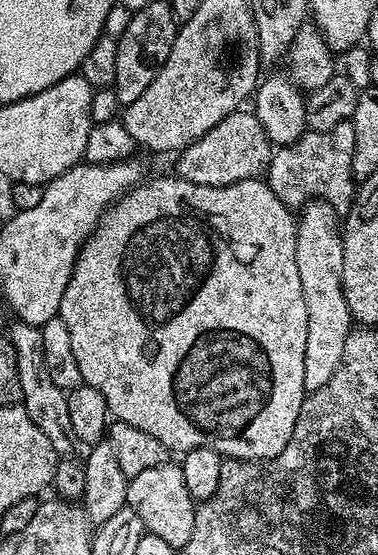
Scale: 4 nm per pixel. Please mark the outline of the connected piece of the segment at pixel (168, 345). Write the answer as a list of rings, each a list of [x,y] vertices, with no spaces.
[[[170,176],[170,178],[153,178],[153,179],[151,179],[151,178],[152,178],[152,177],[150,177],[150,178],[149,178],[149,179],[148,179],[148,180],[145,180],[145,181],[142,181],[142,182],[141,182],[141,183],[140,183],[140,184],[138,184],[138,185],[136,185],[136,186],[134,186],[134,187],[133,187],[133,189],[131,189],[131,190],[129,190],[129,191],[127,191],[127,192],[126,192],[126,193],[125,193],[125,195],[124,195],[124,196],[122,196],[122,198],[119,198],[119,199],[117,199],[117,201],[116,201],[116,202],[114,202],[114,203],[113,203],[113,205],[112,205],[112,206],[110,206],[110,207],[108,207],[108,209],[106,209],[106,211],[105,211],[105,213],[104,213],[104,214],[102,214],[102,215],[101,215],[101,221],[100,221],[100,222],[98,222],[98,223],[97,223],[97,226],[96,226],[96,227],[95,227],[95,229],[94,229],[94,230],[93,230],[93,233],[92,233],[92,234],[90,234],[90,235],[89,235],[89,237],[88,237],[88,238],[86,238],[86,240],[85,240],[85,243],[84,243],[84,244],[82,244],[82,245],[81,245],[81,250],[80,250],[80,251],[79,251],[79,252],[78,252],[78,254],[77,254],[77,259],[76,259],[76,260],[75,260],[75,268],[74,268],[74,269],[73,269],[73,271],[72,271],[72,272],[71,272],[71,280],[67,280],[67,292],[63,292],[63,300],[62,300],[62,301],[61,301],[61,313],[60,313],[60,315],[59,315],[59,317],[61,317],[61,319],[62,319],[62,320],[63,320],[63,324],[67,324],[67,332],[71,332],[71,349],[73,349],[73,351],[74,351],[74,352],[75,352],[75,361],[76,361],[76,362],[78,362],[78,363],[79,363],[79,372],[80,372],[80,373],[81,373],[81,380],[82,380],[82,383],[84,383],[84,385],[87,385],[87,386],[90,386],[90,387],[91,387],[91,388],[95,388],[95,392],[103,392],[103,400],[107,400],[107,408],[108,408],[108,409],[109,409],[109,412],[110,412],[110,415],[112,415],[112,417],[113,417],[113,418],[114,418],[114,419],[116,419],[116,421],[118,421],[118,422],[126,422],[126,423],[127,423],[127,424],[131,424],[131,428],[139,428],[139,429],[141,429],[141,430],[142,430],[142,432],[147,432],[147,433],[149,433],[149,435],[151,435],[151,436],[155,436],[155,440],[159,440],[159,444],[163,444],[163,445],[164,445],[164,446],[165,446],[165,448],[166,448],[166,451],[169,451],[169,452],[173,452],[173,450],[178,450],[178,452],[184,452],[184,451],[187,451],[187,450],[194,450],[194,449],[195,449],[195,448],[211,448],[211,449],[212,449],[212,450],[214,450],[214,452],[215,452],[215,453],[217,453],[217,454],[219,454],[219,455],[222,455],[222,456],[224,456],[224,457],[225,457],[225,458],[255,458],[255,459],[259,459],[259,458],[274,458],[274,456],[276,456],[276,455],[277,455],[277,454],[278,454],[278,453],[279,453],[279,452],[283,452],[283,448],[287,448],[287,440],[291,440],[291,432],[295,432],[295,420],[299,420],[299,412],[300,412],[300,411],[301,411],[301,405],[302,405],[302,404],[304,404],[304,403],[305,403],[305,400],[306,400],[306,397],[307,397],[307,391],[306,391],[306,388],[305,388],[305,385],[304,385],[304,384],[303,384],[303,352],[307,352],[307,304],[306,304],[306,303],[305,303],[305,301],[304,301],[304,300],[303,300],[303,284],[302,284],[302,283],[301,283],[301,281],[300,281],[300,280],[299,280],[299,264],[295,264],[295,244],[296,244],[296,243],[297,243],[297,224],[296,224],[296,221],[295,221],[295,214],[294,214],[294,211],[293,211],[293,210],[292,210],[292,209],[290,209],[290,207],[288,207],[288,206],[285,206],[285,205],[284,205],[284,204],[283,204],[283,200],[279,200],[279,196],[275,196],[275,192],[271,192],[271,188],[270,188],[270,187],[269,187],[269,183],[268,183],[268,181],[265,181],[265,180],[258,180],[258,179],[257,179],[257,178],[248,178],[248,179],[247,179],[247,180],[243,180],[243,181],[242,181],[242,182],[236,182],[236,183],[235,183],[235,184],[227,184],[227,185],[226,185],[226,186],[204,186],[204,185],[203,185],[203,184],[191,184],[191,183],[190,183],[190,182],[188,182],[188,181],[187,181],[187,180],[183,180],[183,179],[182,179],[182,178],[178,178],[178,177],[176,177],[176,176]]]

